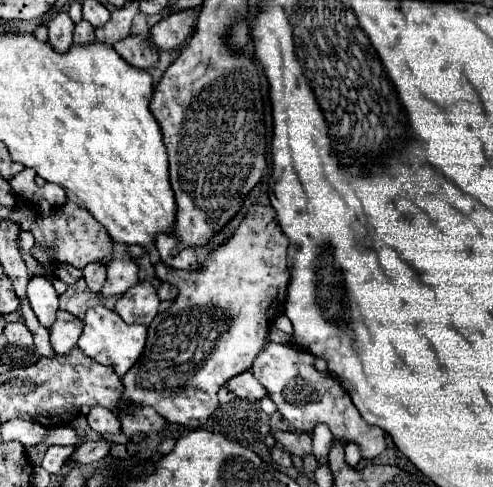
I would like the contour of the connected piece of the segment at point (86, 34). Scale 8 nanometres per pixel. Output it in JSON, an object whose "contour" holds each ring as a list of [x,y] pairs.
{"contour":[[[80,20],[74,28],[74,42],[76,44],[92,44],[96,40],[94,26],[90,26],[86,20]]]}

